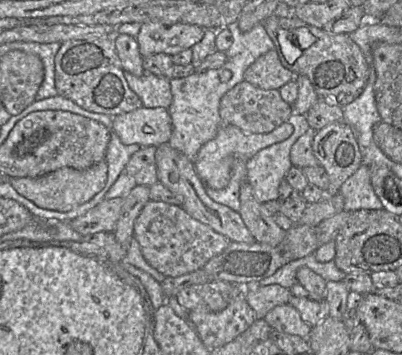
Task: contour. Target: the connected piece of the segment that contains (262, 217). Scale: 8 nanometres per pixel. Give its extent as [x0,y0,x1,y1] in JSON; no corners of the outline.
[239,181,286,246]

